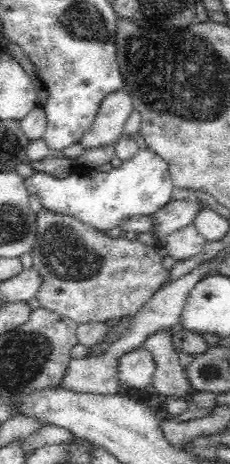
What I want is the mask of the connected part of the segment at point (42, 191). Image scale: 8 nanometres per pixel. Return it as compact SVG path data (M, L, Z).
M139 148L129 161L108 172L89 168L84 175L71 172L65 178L56 178L49 173L34 171L25 179L30 194L39 197L45 210L73 216L97 231L120 227L120 223L131 216L152 214L166 206L173 198L175 189L167 162L151 148Z

